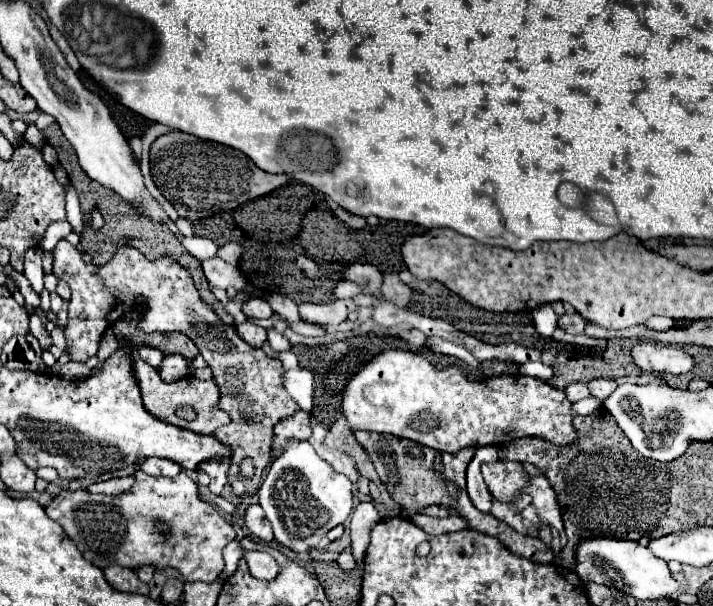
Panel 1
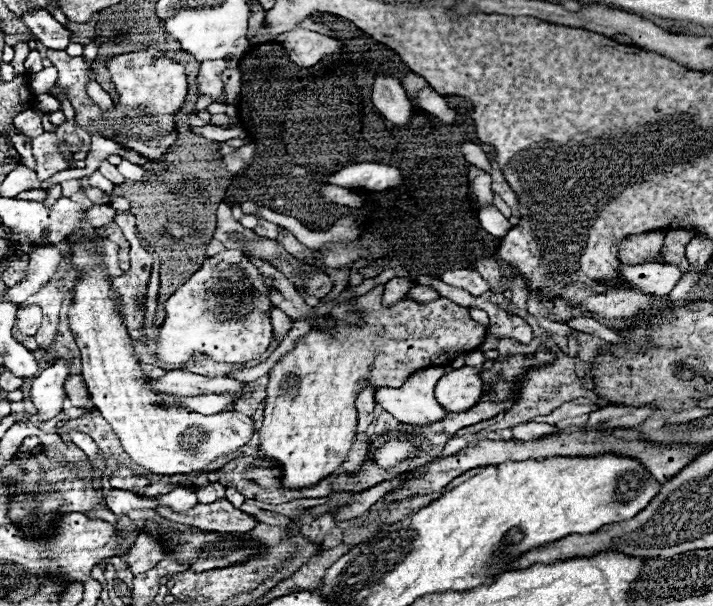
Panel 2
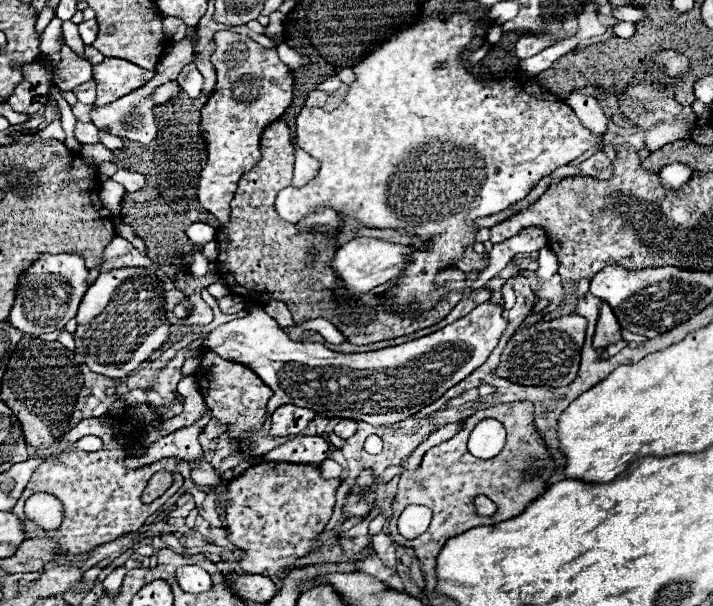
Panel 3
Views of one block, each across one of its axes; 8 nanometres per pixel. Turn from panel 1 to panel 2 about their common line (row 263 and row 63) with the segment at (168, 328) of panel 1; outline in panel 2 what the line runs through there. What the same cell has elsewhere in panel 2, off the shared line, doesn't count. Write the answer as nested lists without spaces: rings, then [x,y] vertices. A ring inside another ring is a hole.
[[[158,48],[136,50],[108,60],[108,70],[120,94],[120,102],[116,108],[110,108],[106,114],[102,114],[86,96],[86,74],[90,66],[84,62],[84,58],[68,56],[64,50],[46,50],[46,58],[58,68],[56,84],[72,102],[76,110],[76,122],[86,132],[100,132],[102,136],[136,150],[144,158],[160,158],[168,152],[168,146],[172,146],[176,140],[172,116],[178,114],[186,96],[186,72],[182,64],[170,60]]]

